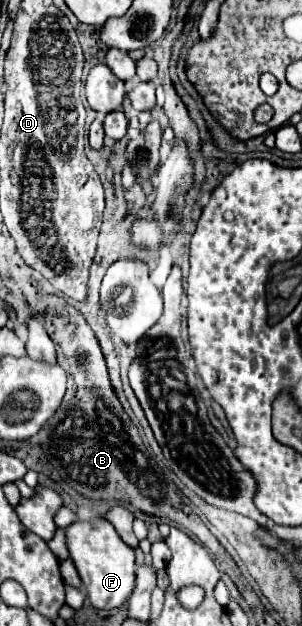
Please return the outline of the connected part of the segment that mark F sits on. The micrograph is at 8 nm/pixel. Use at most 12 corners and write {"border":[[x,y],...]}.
{"border":[[107,519],[65,529],[95,609],[135,589],[135,549]]}

